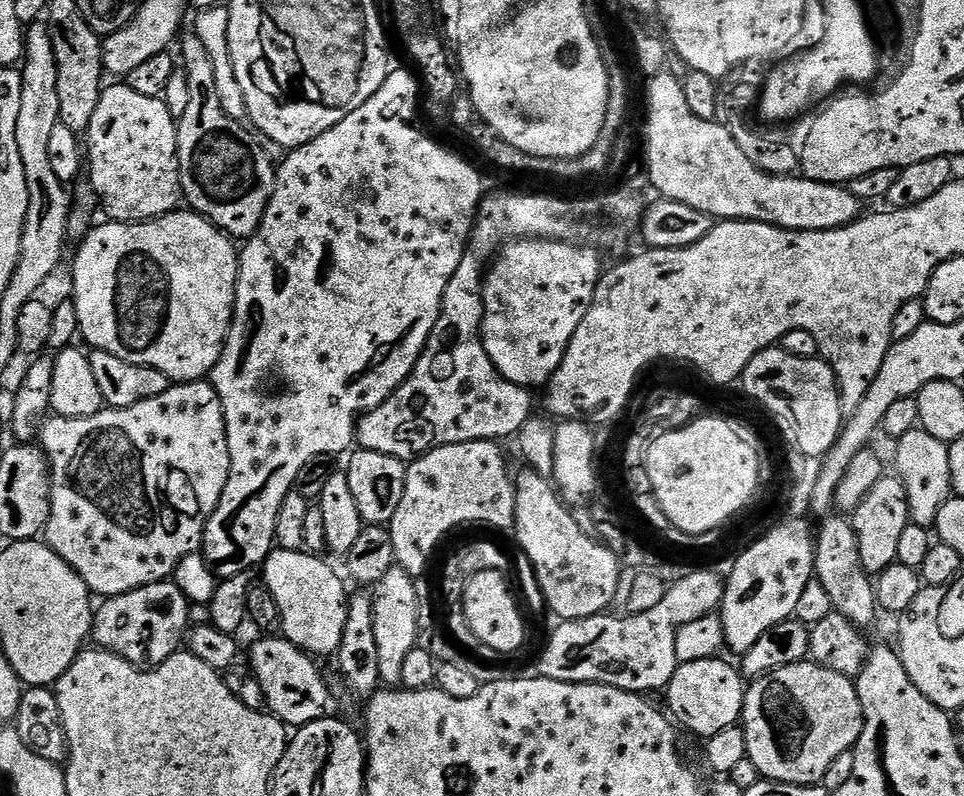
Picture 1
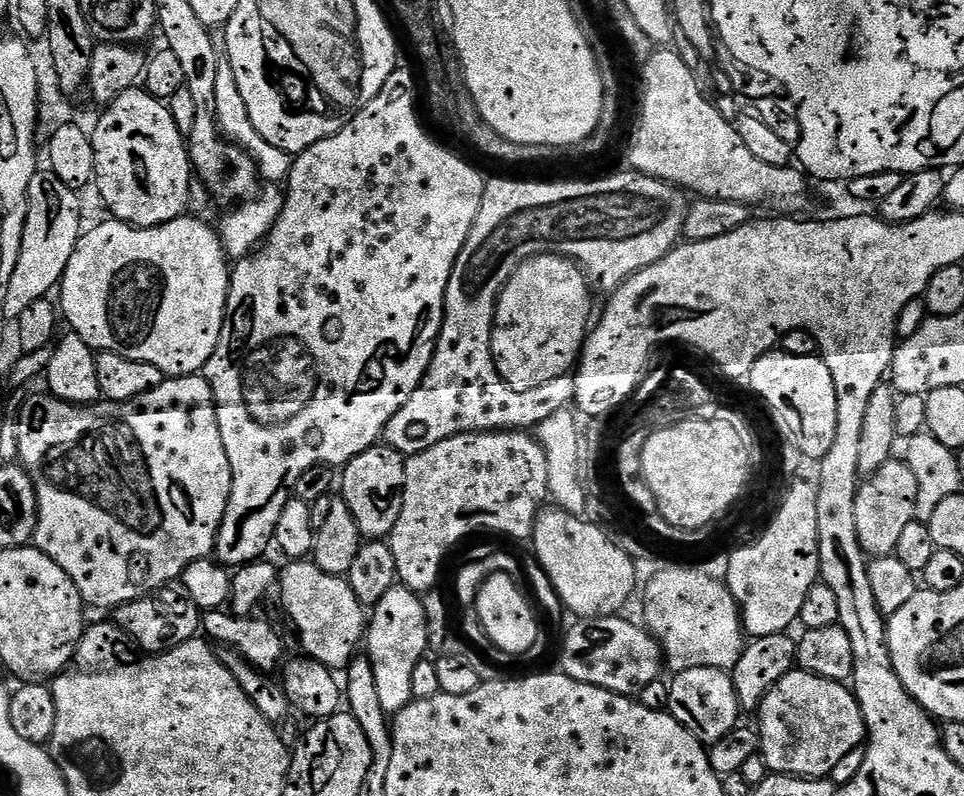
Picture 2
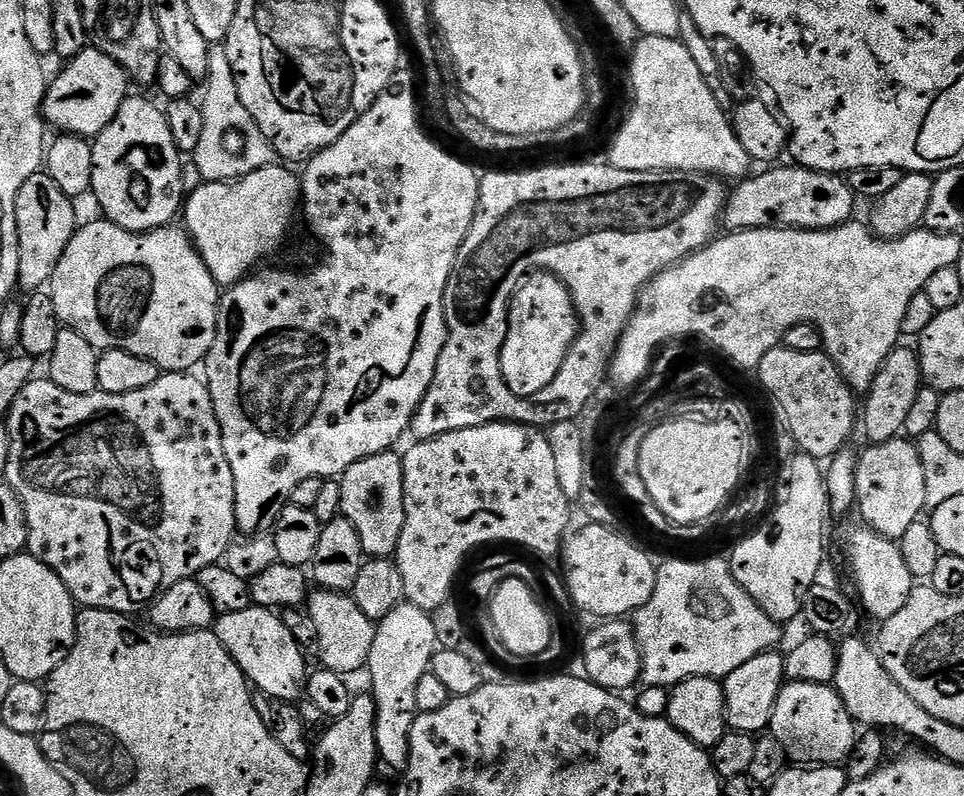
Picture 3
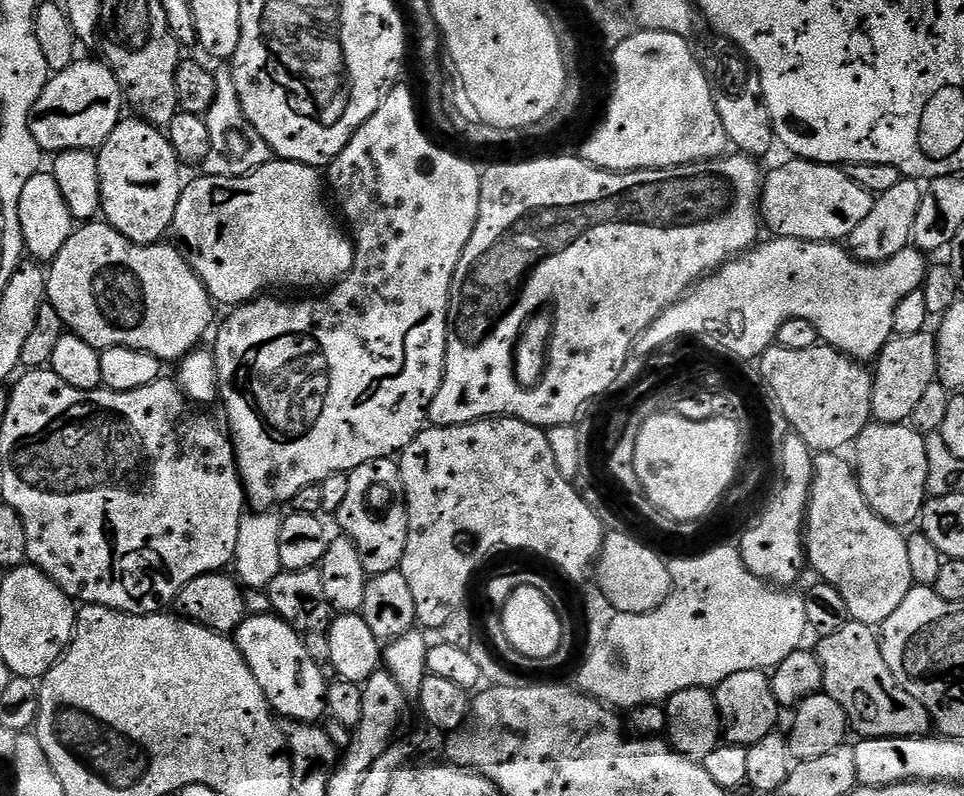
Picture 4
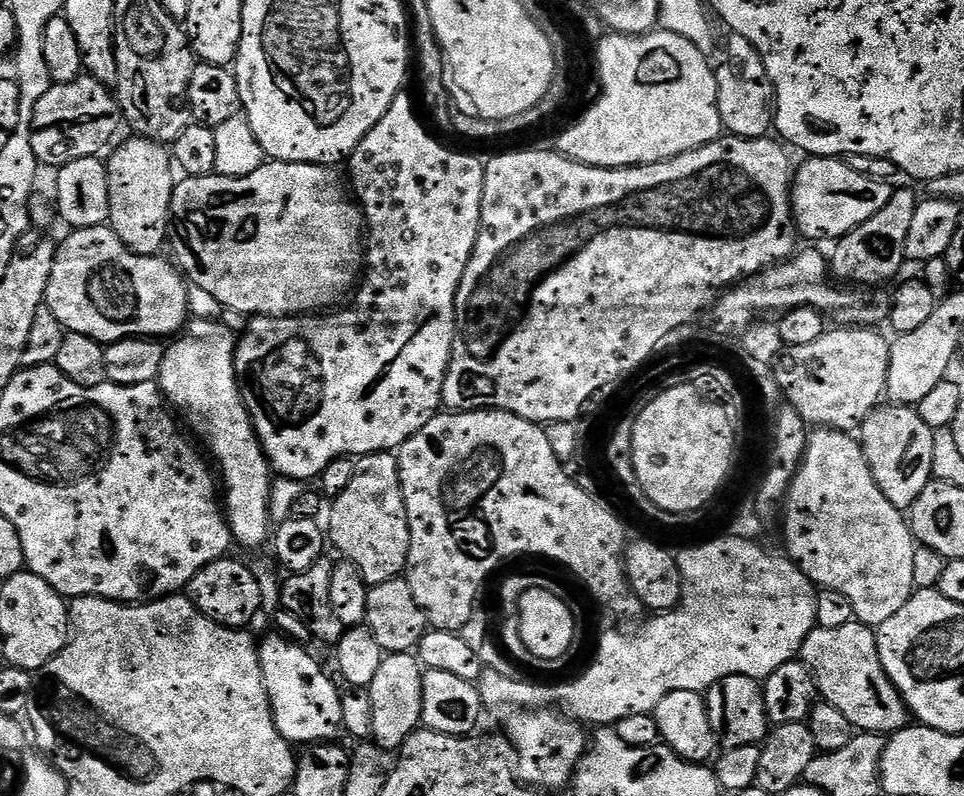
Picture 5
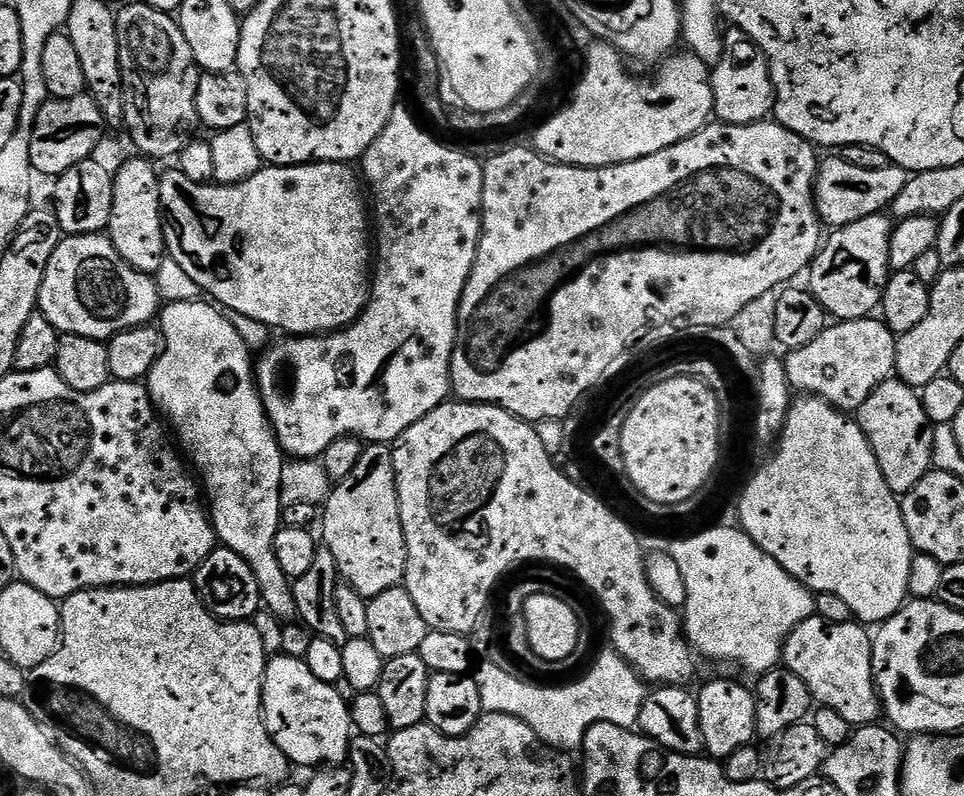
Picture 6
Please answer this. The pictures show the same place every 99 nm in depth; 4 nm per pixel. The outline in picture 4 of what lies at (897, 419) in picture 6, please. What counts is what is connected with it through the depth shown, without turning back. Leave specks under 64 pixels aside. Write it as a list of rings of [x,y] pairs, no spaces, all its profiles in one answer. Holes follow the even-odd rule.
[[[869,422],[862,430],[862,434],[854,445],[856,460],[854,459],[854,471],[856,480],[860,484],[862,494],[866,502],[874,510],[874,514],[881,516],[886,522],[897,526],[904,524],[915,525],[924,511],[928,487],[926,486],[926,442],[925,433],[912,427],[911,423],[902,424],[877,424]]]

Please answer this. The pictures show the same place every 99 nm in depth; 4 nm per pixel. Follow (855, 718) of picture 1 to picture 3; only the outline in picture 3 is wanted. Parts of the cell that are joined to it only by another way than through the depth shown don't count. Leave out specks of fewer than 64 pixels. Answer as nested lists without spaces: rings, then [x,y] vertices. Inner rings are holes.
[[[785,683],[772,711],[770,735],[778,738],[785,757],[796,766],[843,765],[856,749],[858,725],[832,684]]]

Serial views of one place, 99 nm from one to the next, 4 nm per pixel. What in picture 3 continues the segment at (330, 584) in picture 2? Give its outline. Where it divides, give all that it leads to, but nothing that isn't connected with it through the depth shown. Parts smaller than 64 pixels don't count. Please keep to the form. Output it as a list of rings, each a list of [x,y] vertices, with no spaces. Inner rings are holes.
[[[316,590],[307,597],[306,609],[316,627],[316,644],[320,647],[320,660],[330,672],[349,674],[365,667],[370,658],[370,646],[374,646],[376,624],[353,602],[351,595],[342,592]]]

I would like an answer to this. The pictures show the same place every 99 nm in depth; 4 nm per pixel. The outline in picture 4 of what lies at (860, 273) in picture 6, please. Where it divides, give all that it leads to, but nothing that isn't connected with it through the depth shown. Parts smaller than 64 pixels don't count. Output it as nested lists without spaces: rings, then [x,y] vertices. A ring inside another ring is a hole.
[[[901,178],[898,186],[879,193],[872,201],[870,214],[866,214],[866,218],[862,218],[862,222],[858,222],[858,226],[854,226],[854,230],[846,238],[852,255],[868,264],[880,264],[909,247],[912,244],[914,218],[918,218],[918,206],[922,206],[923,197],[924,188],[916,178]]]

